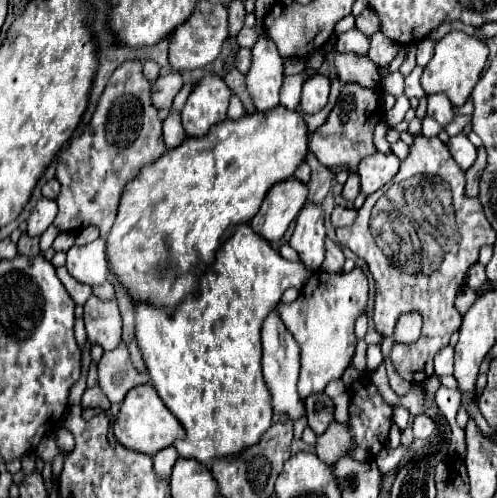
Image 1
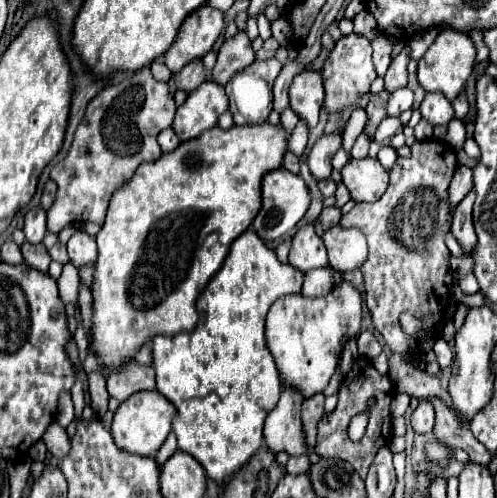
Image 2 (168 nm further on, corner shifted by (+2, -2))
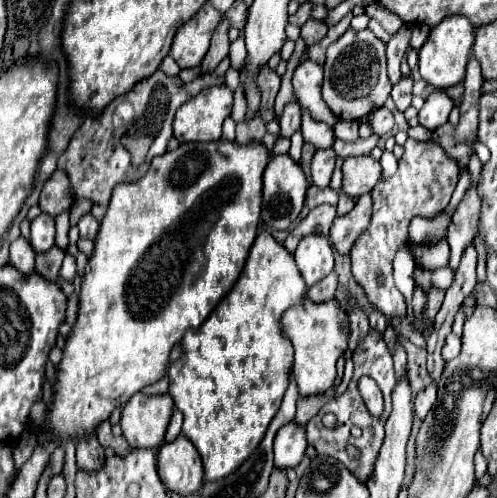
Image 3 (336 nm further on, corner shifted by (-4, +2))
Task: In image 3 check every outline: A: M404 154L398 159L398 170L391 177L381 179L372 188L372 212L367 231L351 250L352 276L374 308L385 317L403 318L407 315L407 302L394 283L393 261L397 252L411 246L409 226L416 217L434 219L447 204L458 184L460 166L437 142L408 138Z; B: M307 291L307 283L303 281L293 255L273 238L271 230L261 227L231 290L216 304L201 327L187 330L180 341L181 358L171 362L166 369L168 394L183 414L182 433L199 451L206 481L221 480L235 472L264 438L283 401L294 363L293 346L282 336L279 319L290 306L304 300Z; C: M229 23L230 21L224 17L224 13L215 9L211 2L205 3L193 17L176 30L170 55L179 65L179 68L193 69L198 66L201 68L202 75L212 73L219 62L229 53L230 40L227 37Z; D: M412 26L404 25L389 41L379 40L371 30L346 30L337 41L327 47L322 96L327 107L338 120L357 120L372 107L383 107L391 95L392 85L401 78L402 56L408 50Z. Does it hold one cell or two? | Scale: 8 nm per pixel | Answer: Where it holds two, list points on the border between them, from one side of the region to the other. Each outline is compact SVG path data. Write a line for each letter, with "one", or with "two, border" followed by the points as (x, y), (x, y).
A: one
B: one
C: two, border (225, 18), (212, 32), (208, 49), (202, 57), (199, 66)
D: two, border (386, 43), (385, 68), (387, 77), (392, 84)

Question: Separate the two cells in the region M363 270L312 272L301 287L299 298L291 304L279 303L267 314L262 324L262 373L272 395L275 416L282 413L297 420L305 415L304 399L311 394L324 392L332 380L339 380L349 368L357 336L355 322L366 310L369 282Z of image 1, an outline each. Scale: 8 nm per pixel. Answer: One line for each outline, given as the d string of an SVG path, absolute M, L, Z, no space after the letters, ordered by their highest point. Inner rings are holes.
M358 267L334 273L314 271L301 287L299 298L291 304L280 302L276 307L284 326L300 348L297 381L300 398L306 399L311 394L324 392L329 382L342 378L343 372L349 368L357 346L355 322L368 303L369 282L365 276Z
M273 309L265 317L260 335L262 345L262 373L264 382L266 382L267 387L271 391L274 415L278 416L285 413L288 419L297 420L306 413L304 399L299 397L297 391L297 381L300 374L300 348L297 345L297 341L284 326L277 309Z

